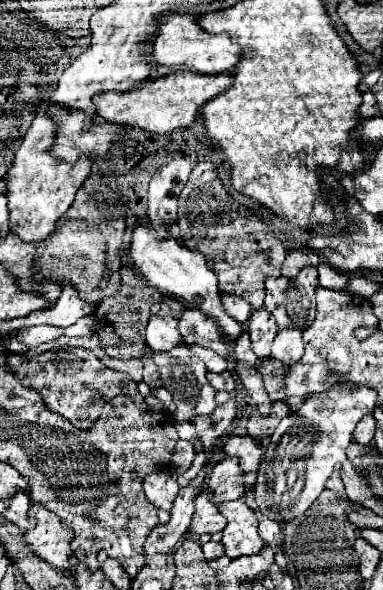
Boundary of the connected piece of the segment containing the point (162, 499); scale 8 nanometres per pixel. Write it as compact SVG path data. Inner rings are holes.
M177 466L159 470L159 472L151 472L145 476L143 480L143 492L147 496L147 500L155 506L155 508L163 508L163 510L171 510L173 498L179 492L177 486L177 476L181 474L181 470Z

